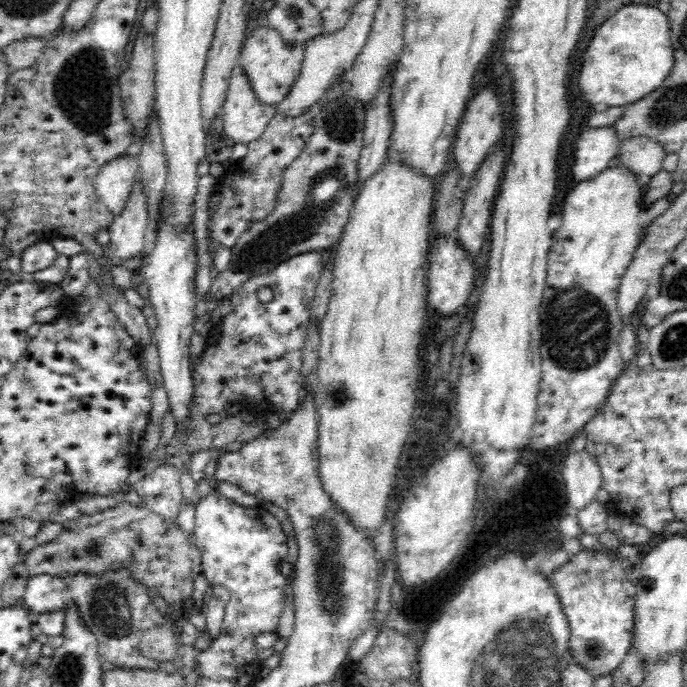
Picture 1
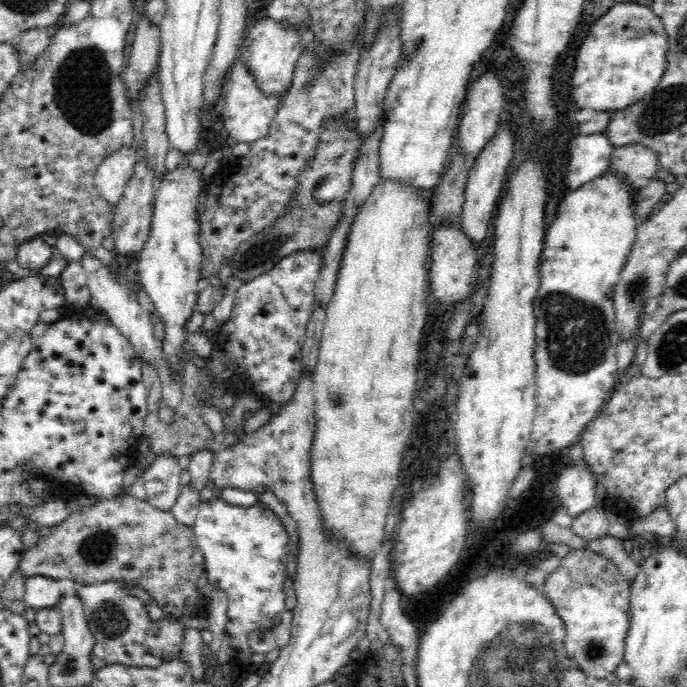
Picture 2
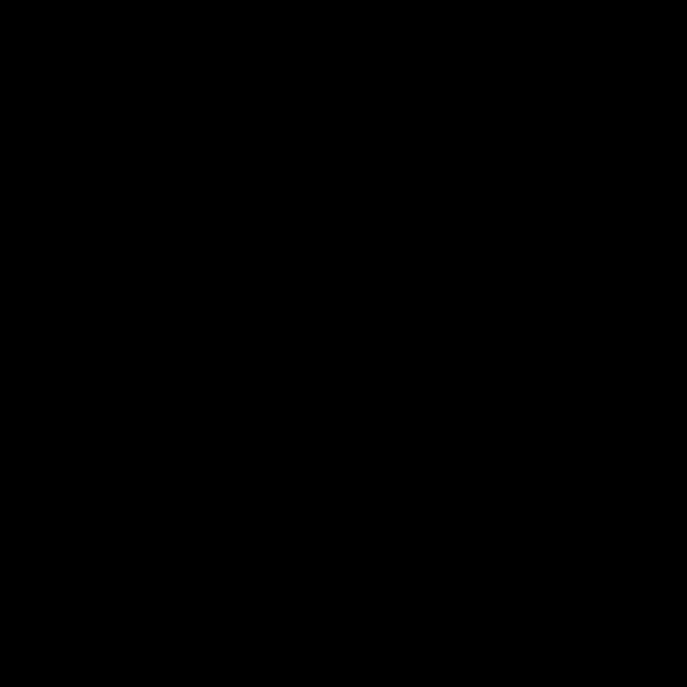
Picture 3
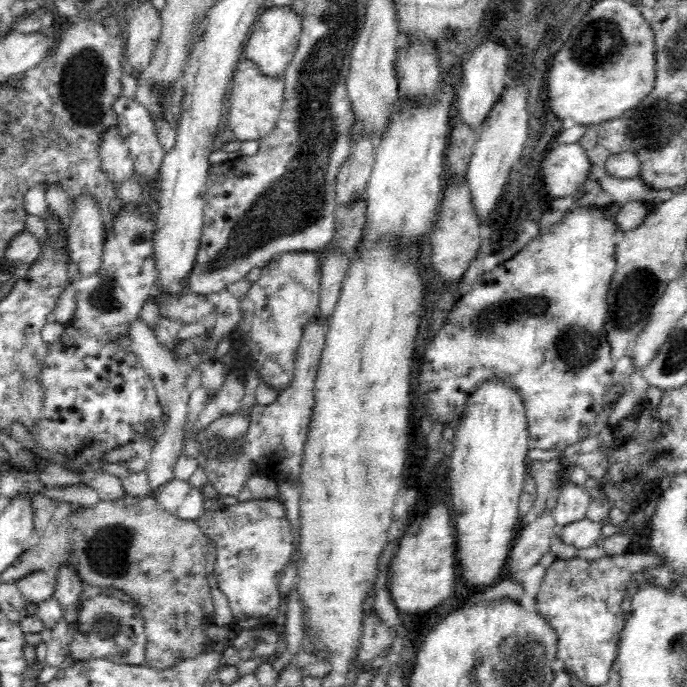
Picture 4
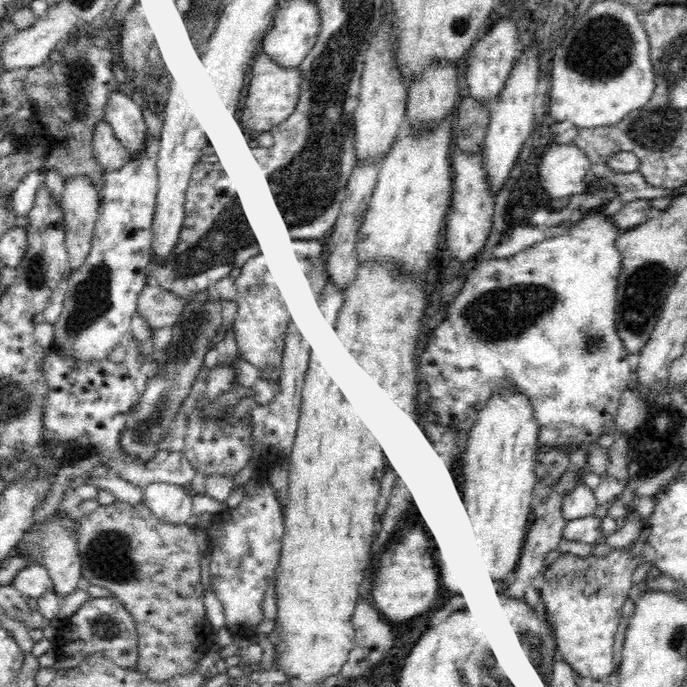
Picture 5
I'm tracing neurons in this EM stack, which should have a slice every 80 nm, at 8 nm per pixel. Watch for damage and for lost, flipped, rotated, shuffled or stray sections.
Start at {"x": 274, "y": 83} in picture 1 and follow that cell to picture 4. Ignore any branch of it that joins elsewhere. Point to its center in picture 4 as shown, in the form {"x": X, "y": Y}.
{"x": 275, "y": 39}

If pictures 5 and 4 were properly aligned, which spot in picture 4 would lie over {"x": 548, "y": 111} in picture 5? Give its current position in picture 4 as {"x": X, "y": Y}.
{"x": 542, "y": 114}

